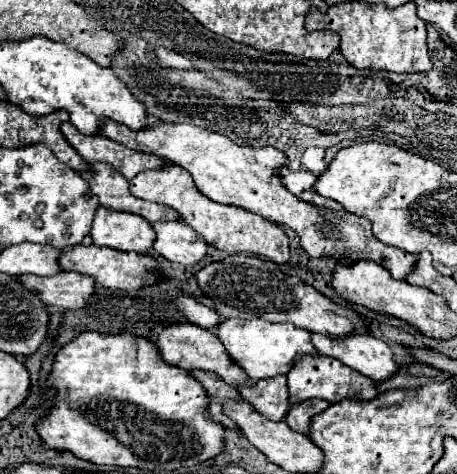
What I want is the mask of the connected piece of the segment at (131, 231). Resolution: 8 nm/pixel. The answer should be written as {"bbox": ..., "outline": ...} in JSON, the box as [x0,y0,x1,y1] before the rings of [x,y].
{"bbox":[90,207,156,253],"outline":[[[98,207],[92,221],[90,237],[92,243],[100,247],[148,253],[156,235],[152,225],[140,215]]]}

